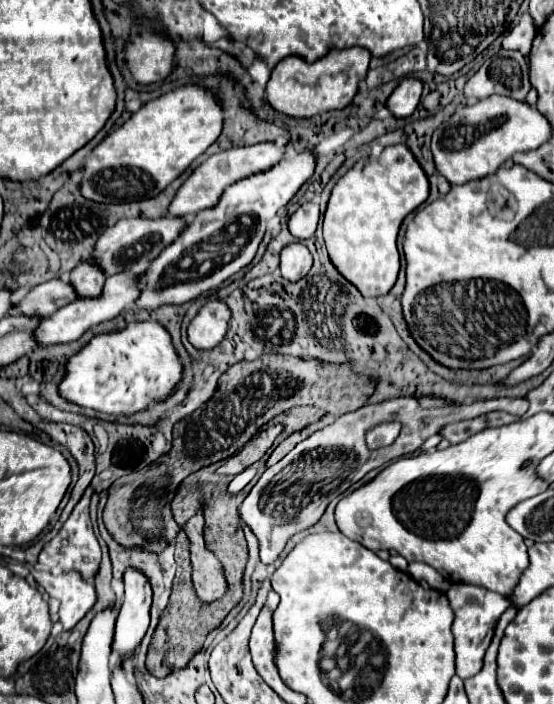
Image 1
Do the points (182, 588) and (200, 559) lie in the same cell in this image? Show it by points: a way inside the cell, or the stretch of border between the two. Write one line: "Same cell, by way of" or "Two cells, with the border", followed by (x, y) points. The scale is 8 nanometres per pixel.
Two cells, with the border (183, 529), (190, 542), (192, 583), (197, 598), (204, 603), (210, 604), (220, 600), (226, 593)

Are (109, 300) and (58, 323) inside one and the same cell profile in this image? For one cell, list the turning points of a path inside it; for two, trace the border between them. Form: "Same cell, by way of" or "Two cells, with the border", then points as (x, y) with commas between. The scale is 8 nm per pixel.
Same cell, by way of (85, 320)

